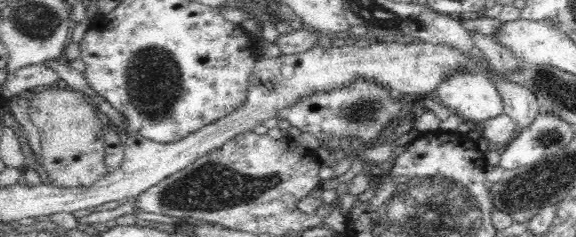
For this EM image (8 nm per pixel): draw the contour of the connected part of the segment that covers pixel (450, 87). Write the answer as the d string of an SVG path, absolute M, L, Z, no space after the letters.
M458 71L448 80L442 80L442 84L436 90L439 93L438 102L458 115L466 126L471 123L496 118L504 113L503 102L496 90L496 86L482 75Z

